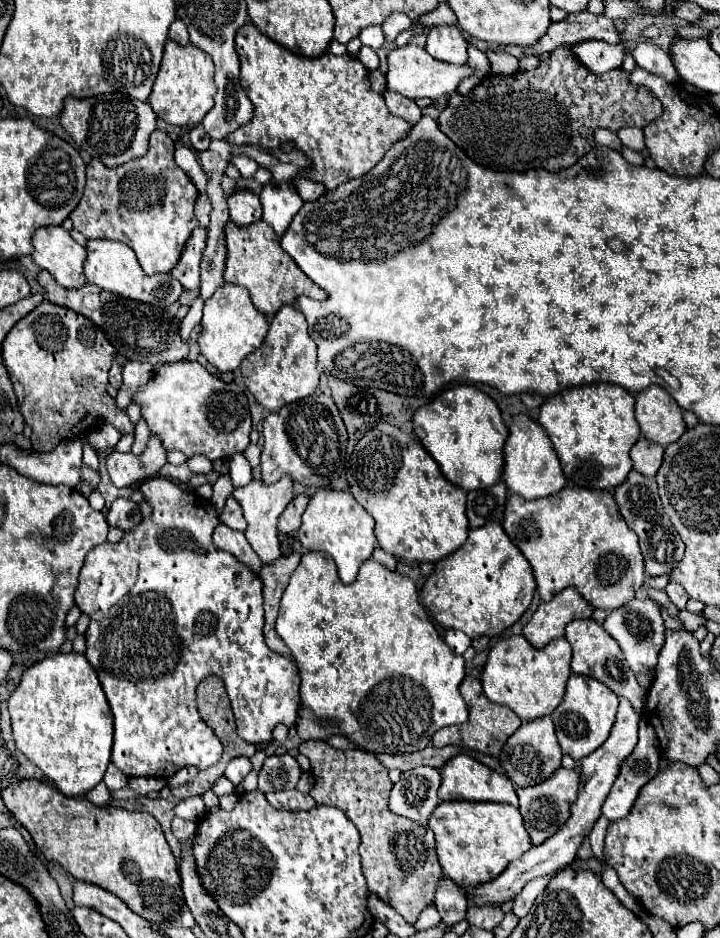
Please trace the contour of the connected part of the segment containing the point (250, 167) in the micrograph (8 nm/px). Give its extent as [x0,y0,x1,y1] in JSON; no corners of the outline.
[232,157,258,179]

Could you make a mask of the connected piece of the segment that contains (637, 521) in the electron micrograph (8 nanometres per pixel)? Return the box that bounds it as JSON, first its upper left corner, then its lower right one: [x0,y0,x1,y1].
[614,469,684,577]

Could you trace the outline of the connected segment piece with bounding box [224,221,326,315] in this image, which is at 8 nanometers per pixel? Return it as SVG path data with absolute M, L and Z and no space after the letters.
M228 221L224 227L226 235L226 263L224 263L224 281L232 285L240 285L248 289L250 299L258 311L264 315L276 313L282 305L292 305L298 295L306 295L310 299L326 299L326 291L322 291L314 281L310 281L300 267L282 251L280 237L274 235L272 227L264 221L256 221L246 227L238 227Z

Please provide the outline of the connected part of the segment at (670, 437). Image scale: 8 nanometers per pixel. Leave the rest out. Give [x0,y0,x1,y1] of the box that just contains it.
[636,385,686,447]

